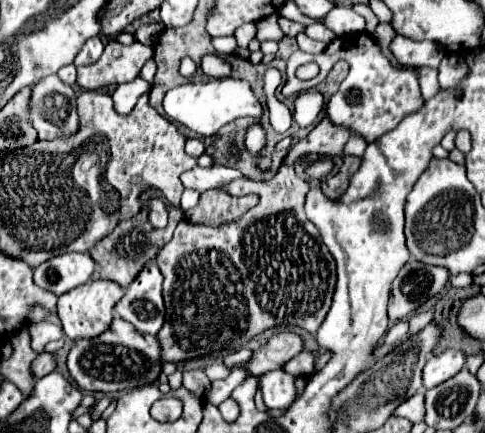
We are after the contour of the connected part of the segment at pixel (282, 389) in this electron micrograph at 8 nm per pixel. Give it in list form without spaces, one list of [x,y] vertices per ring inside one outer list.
[[[283,369],[269,371],[261,377],[261,387],[263,387],[263,399],[265,405],[271,409],[287,409],[295,397],[297,397],[297,387],[293,375],[285,373]]]

